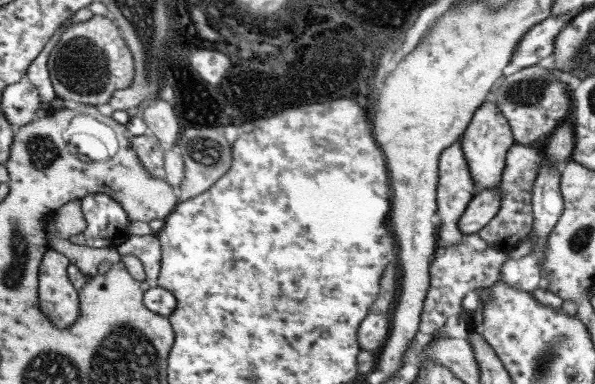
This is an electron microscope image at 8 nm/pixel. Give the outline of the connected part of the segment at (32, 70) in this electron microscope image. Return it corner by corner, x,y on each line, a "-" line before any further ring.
56,31
48,42
41,48
41,51
36,55
36,58
29,64
26,69
24,78
28,81
39,94
39,111
46,112
50,110
49,103
53,101
54,91
52,83
49,79
49,72
46,66
49,52
52,51
53,46
57,43
63,31

